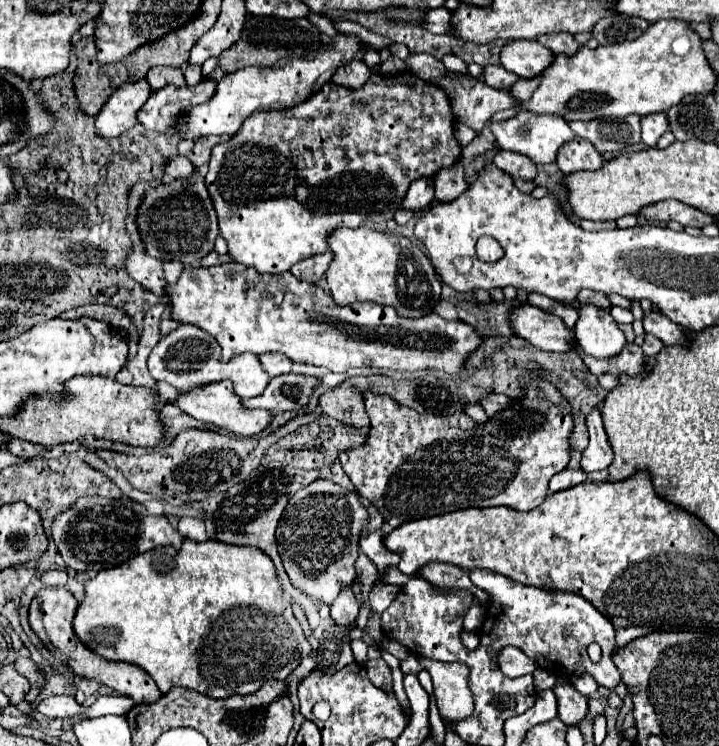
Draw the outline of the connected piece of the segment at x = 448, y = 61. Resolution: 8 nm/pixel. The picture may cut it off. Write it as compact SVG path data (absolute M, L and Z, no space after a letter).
M447 55L447 57L443 59L443 65L445 65L449 71L455 71L455 73L463 73L463 75L467 75L467 65L465 65L459 57L455 57L455 55Z

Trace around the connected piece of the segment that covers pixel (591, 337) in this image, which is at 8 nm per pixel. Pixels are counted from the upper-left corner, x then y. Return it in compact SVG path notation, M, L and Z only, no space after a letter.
M587 303L579 307L579 321L575 325L579 347L597 359L617 355L625 345L625 335L611 317L611 313Z

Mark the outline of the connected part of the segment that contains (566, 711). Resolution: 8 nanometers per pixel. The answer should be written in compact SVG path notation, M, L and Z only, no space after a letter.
M559 677L553 693L557 695L557 717L565 725L575 725L587 715L587 697L583 697L573 685L569 677Z

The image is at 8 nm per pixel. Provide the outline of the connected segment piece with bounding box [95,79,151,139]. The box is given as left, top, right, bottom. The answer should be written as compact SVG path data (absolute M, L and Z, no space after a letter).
M145 79L125 83L113 91L109 101L95 115L95 133L101 137L119 137L123 131L137 123L137 111L149 99L151 89Z

